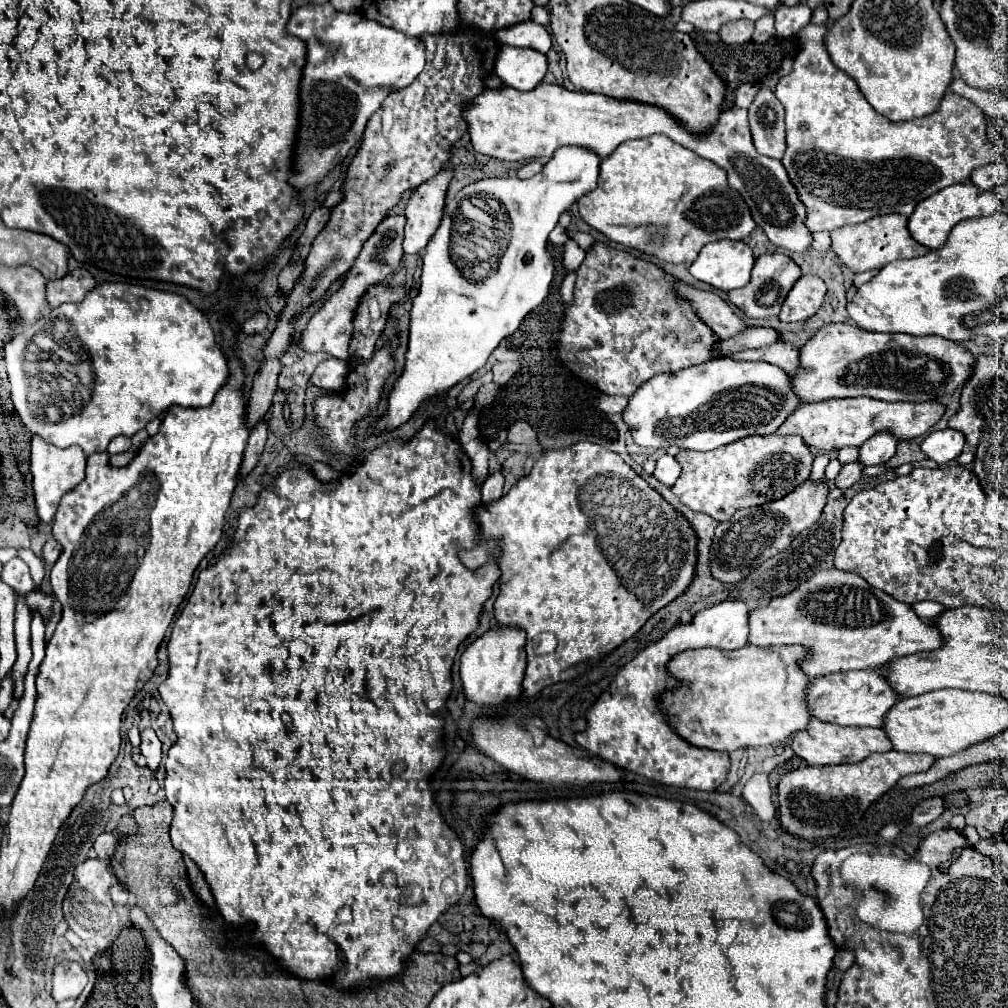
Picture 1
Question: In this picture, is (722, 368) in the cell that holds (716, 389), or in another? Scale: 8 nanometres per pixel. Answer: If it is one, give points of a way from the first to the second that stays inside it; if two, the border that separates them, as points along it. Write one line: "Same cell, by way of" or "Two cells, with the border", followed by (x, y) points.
Same cell, by way of (715, 379)

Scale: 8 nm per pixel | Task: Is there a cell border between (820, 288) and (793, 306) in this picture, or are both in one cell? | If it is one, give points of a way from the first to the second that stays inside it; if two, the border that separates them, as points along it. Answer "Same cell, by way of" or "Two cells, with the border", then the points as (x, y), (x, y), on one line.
Same cell, by way of (808, 284)

